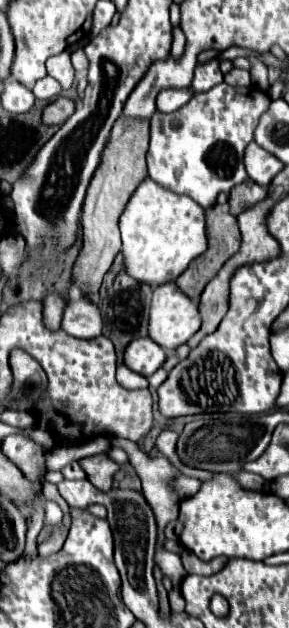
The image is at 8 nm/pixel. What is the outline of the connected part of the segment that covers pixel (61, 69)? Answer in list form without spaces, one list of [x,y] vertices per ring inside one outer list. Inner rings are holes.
[[[64,51],[64,53],[56,55],[56,57],[50,57],[46,61],[46,69],[48,69],[48,75],[54,77],[56,81],[60,81],[60,85],[64,89],[72,87],[72,83],[74,83],[74,67],[72,67],[68,51]]]

